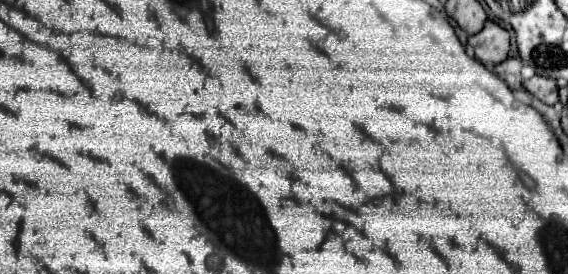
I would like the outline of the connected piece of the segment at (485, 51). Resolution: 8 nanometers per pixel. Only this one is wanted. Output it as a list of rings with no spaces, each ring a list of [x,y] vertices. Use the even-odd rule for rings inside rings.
[[[485,21],[483,31],[469,37],[469,45],[475,49],[475,57],[481,63],[501,63],[509,53],[509,33],[495,21]]]

